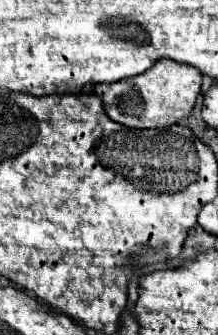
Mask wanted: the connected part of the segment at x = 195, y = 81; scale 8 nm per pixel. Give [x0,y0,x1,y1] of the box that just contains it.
[94,59,202,129]

